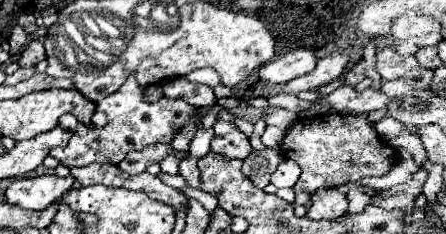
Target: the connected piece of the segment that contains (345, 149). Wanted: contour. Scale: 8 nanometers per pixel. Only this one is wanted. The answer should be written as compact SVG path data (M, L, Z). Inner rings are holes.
M324 114L318 118L298 120L288 128L282 142L282 152L286 158L294 160L302 168L294 190L302 190L306 194L322 188L358 182L370 176L384 176L396 162L396 152L378 136L374 122L368 120L368 114Z

